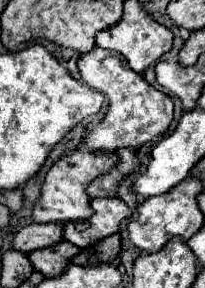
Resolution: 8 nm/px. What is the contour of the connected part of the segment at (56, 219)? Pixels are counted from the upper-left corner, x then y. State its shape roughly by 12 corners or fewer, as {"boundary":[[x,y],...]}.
{"boundary":[[73,151],[49,169],[35,223],[91,217],[85,185],[115,153]]}

